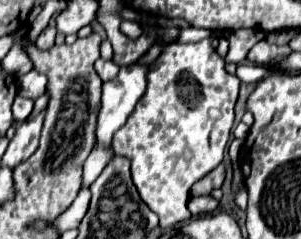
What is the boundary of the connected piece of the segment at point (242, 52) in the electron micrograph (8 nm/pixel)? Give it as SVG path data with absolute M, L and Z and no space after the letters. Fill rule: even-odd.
M235 30L235 32L229 32L225 36L229 40L229 52L225 56L225 62L227 64L239 64L245 60L247 52L251 50L253 44L257 44L259 40L267 38L269 40L269 34L263 34L263 32L251 32L251 30Z

